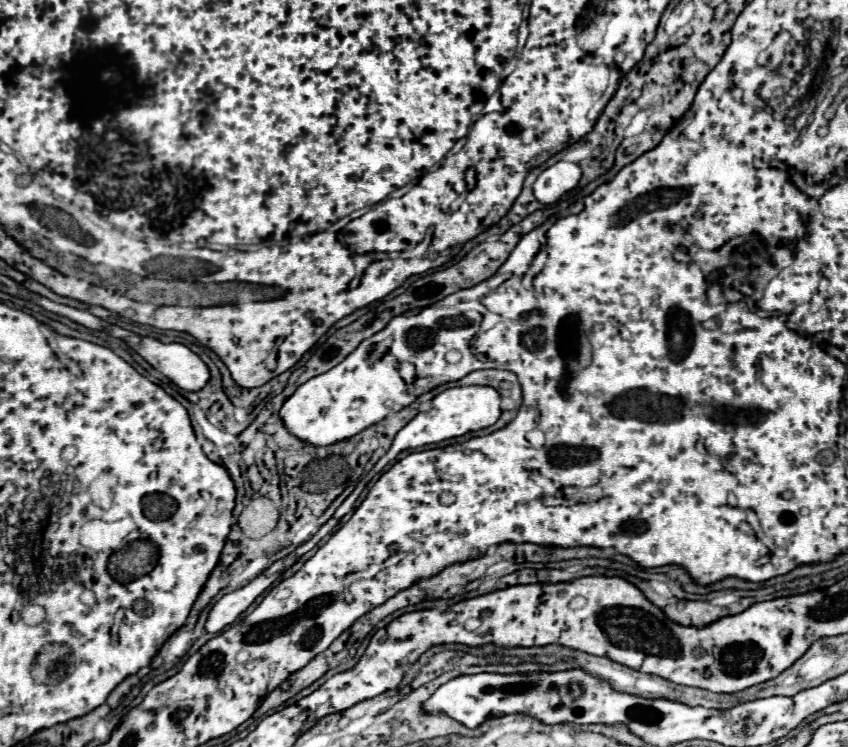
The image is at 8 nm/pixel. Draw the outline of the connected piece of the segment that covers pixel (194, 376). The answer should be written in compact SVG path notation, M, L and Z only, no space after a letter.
M146 336L138 346L132 348L182 390L198 392L210 380L208 366L184 344L162 344L160 340Z

